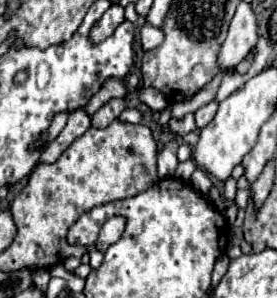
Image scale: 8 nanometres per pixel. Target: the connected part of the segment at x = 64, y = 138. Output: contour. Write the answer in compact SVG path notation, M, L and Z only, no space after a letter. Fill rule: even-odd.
M83 109L71 111L65 129L49 143L47 149L43 151L41 163L55 163L55 161L61 157L61 153L63 153L77 137L81 137L89 127L91 127L89 115L87 115Z

